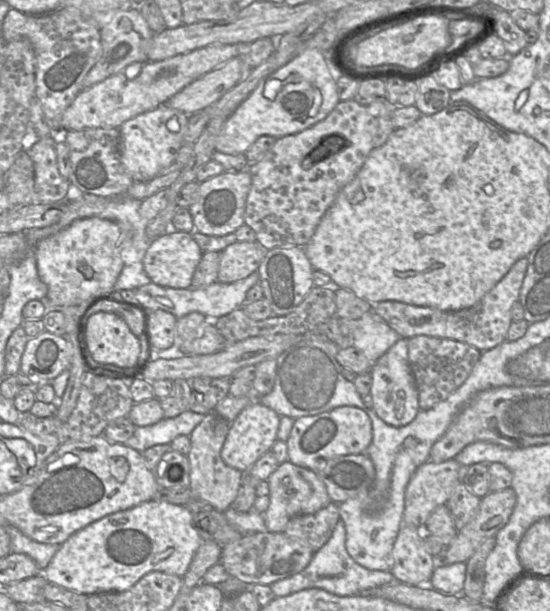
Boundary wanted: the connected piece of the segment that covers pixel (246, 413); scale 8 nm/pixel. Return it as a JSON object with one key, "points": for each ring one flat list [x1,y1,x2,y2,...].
{"points":[[254,400,246,406,231,423,229,432,221,450,221,458,226,465,249,473,256,461,272,447,277,440,281,416,274,410]]}

